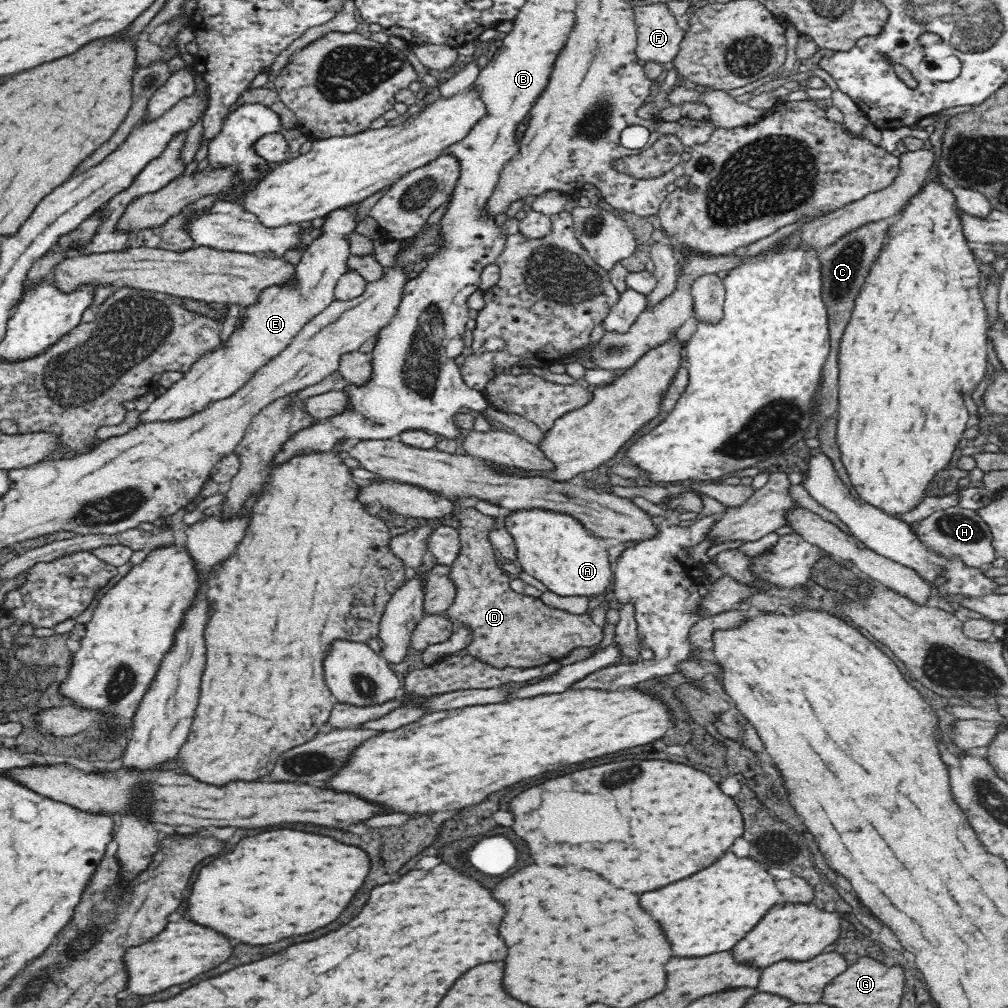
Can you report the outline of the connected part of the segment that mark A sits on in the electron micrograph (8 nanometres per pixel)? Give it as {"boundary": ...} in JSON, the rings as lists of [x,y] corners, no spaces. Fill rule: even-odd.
{"boundary":[[[544,509],[512,511],[504,518],[505,529],[513,536],[517,551],[516,561],[524,572],[534,576],[560,596],[598,596],[606,592],[612,582],[608,551],[600,546],[600,538],[591,534],[580,521],[563,512]]]}

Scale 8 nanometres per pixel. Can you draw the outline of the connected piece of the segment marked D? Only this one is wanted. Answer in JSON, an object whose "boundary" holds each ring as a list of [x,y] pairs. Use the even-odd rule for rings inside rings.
{"boundary":[[[464,507],[458,514],[460,552],[458,558],[449,565],[449,576],[456,587],[454,602],[443,612],[442,616],[449,620],[462,622],[462,629],[469,628],[472,633],[472,642],[466,645],[466,652],[470,656],[491,664],[494,668],[504,666],[534,668],[552,661],[558,661],[571,650],[578,647],[594,647],[603,639],[603,632],[588,617],[586,613],[576,615],[567,611],[548,607],[539,597],[530,598],[528,595],[516,592],[509,586],[510,579],[504,575],[505,571],[498,566],[495,549],[489,541],[489,532],[494,530],[494,517],[480,513],[474,507]]]}

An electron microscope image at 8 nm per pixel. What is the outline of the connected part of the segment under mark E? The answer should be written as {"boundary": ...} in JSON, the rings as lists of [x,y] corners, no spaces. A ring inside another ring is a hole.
{"boundary":[[[358,205],[340,208],[322,222],[322,234],[302,252],[296,266],[296,282],[272,286],[260,291],[254,304],[241,310],[241,323],[226,344],[204,353],[166,392],[139,415],[139,423],[175,421],[203,411],[210,403],[232,396],[242,388],[254,372],[271,358],[278,356],[292,343],[303,326],[335,301],[338,280],[349,272],[350,242],[348,236],[359,224]]]}

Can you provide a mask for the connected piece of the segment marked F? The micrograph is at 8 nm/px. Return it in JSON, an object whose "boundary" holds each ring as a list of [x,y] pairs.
{"boundary":[[[667,4],[637,6],[633,7],[633,11],[637,26],[635,53],[638,59],[670,67],[685,35],[678,27],[678,16],[672,14]]]}

